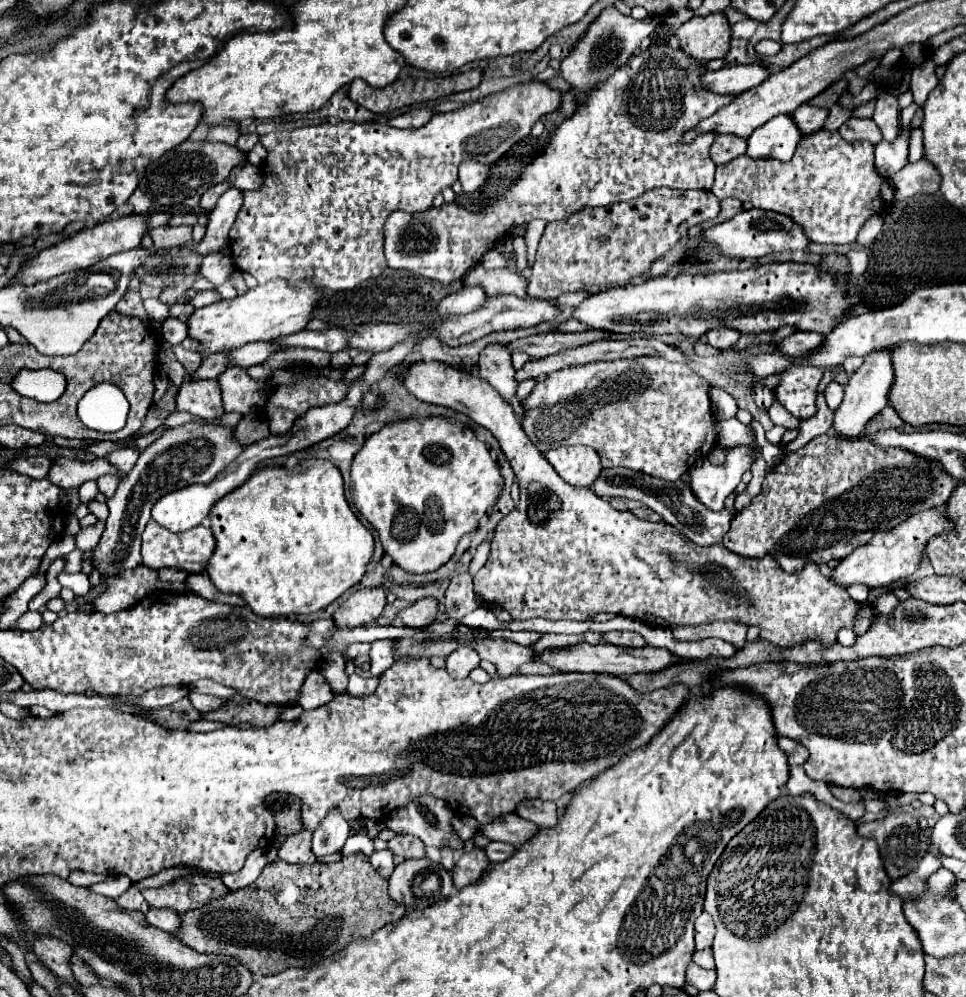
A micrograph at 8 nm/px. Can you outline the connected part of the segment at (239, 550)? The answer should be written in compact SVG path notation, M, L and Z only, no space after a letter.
M325 459L301 460L294 471L286 471L284 467L266 467L256 471L248 483L212 507L210 519L216 549L206 571L212 583L224 593L240 595L246 605L262 617L316 613L328 607L362 579L374 551L372 533L356 519L344 499L340 471Z

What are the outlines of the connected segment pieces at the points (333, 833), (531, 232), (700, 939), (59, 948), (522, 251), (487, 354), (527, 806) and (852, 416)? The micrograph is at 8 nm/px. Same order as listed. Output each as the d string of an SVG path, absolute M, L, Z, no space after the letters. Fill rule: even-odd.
M330 813L312 837L312 853L316 857L338 853L350 835L350 825L340 817L340 813Z
M536 219L536 221L530 221L528 227L526 227L526 243L528 243L528 263L534 261L534 253L536 253L536 247L538 247L538 241L542 237L542 231L544 231L544 221Z
M702 911L702 915L694 923L696 949L708 949L712 945L712 941L714 941L714 933L716 933L716 927L714 927L712 917L706 911Z
M40 937L36 941L36 949L32 953L44 961L44 965L58 977L68 977L68 961L72 957L72 951L62 941L52 941L52 937Z
M516 235L516 237L514 237L514 249L516 249L518 263L516 265L519 271L523 271L527 266L527 264L525 264L527 263L527 246L524 237L520 237L520 235Z
M492 343L492 345L486 345L480 353L480 365L484 365L484 369L480 369L480 377L484 381L488 381L492 387L496 387L496 391L514 407L514 413L516 417L524 417L524 413L520 413L520 405L522 401L516 399L516 379L514 379L514 373L516 369L512 367L512 361L510 361L510 351L506 345L500 345L500 343Z
M524 801L520 809L516 809L518 817L524 817L526 821L534 821L540 827L554 827L558 823L558 807L554 801Z
M888 349L880 353L870 353L864 359L864 365L850 377L844 393L844 401L834 411L834 435L842 439L858 439L864 433L868 421L878 415L888 405L888 389L892 387L892 361L888 357Z

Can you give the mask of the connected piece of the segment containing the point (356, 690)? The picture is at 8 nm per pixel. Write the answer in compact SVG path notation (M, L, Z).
M350 675L350 683L348 683L348 695L354 697L364 697L370 695L376 687L378 687L380 679L378 677L362 677L362 675Z

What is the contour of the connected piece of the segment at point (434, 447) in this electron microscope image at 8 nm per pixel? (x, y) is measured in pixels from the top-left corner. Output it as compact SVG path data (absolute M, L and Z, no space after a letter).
M406 419L384 425L364 441L352 461L350 479L354 495L352 501L378 531L384 553L390 555L398 567L416 575L440 569L454 555L460 537L478 527L478 521L488 509L492 509L504 485L496 461L472 431L452 423L438 423L436 419L434 423L432 419L424 419L422 423Z

